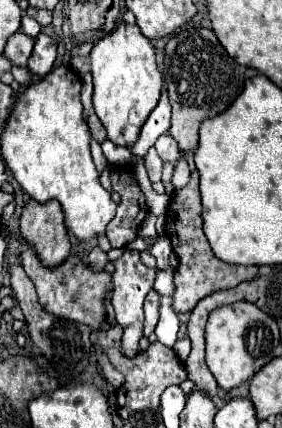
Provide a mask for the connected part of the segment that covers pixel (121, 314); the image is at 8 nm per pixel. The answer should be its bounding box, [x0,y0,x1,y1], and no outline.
[112,251,156,357]

